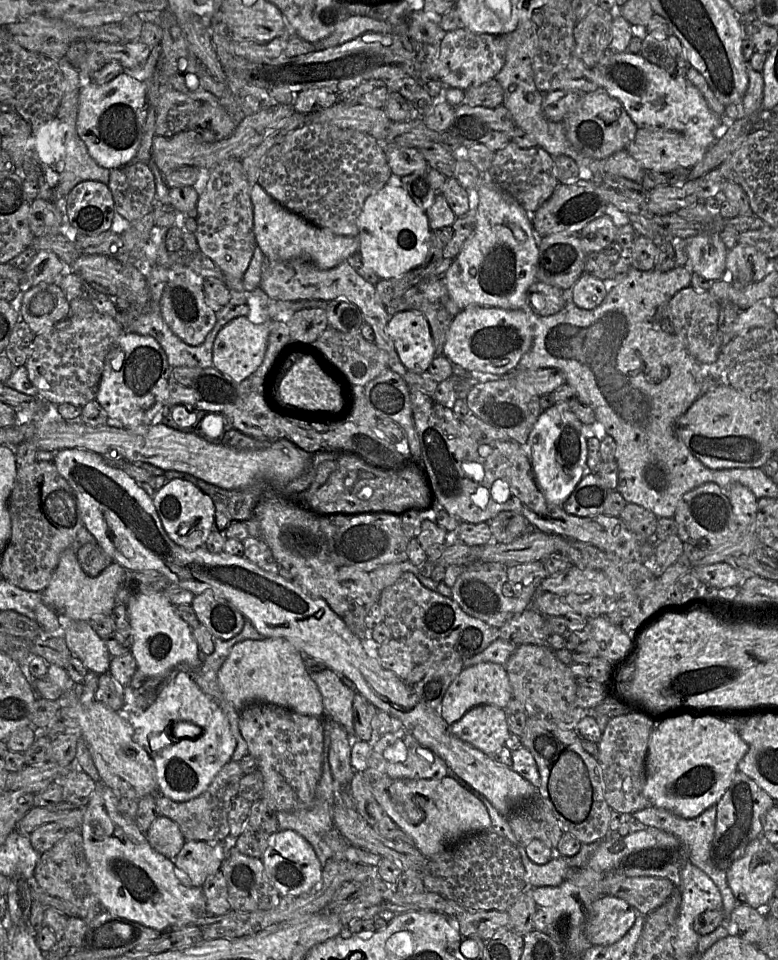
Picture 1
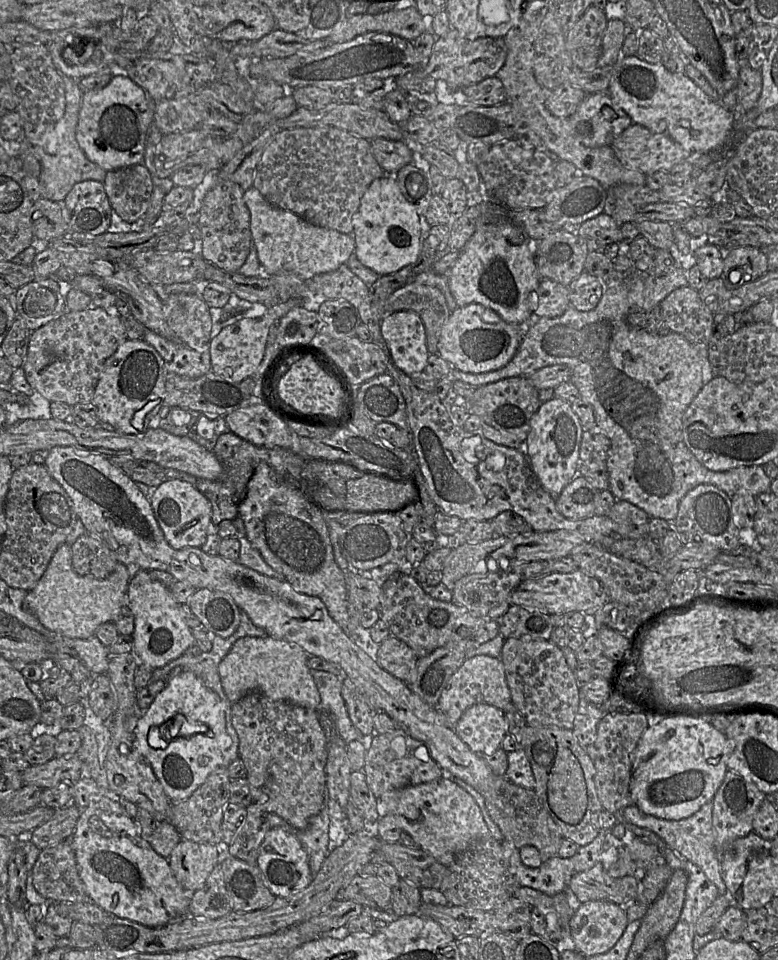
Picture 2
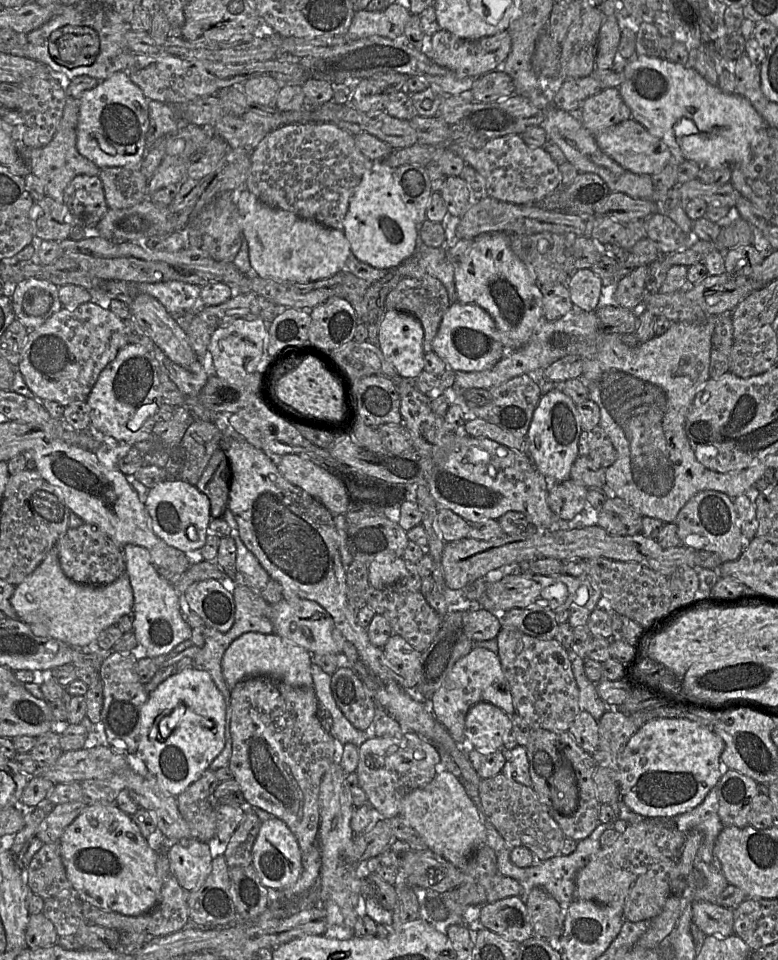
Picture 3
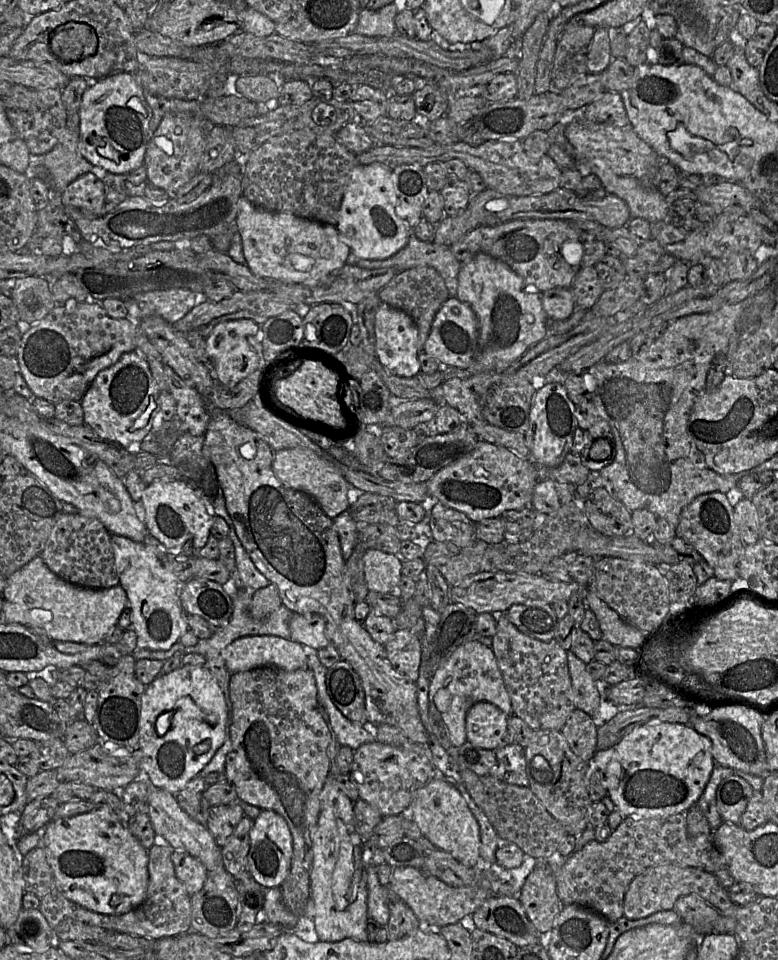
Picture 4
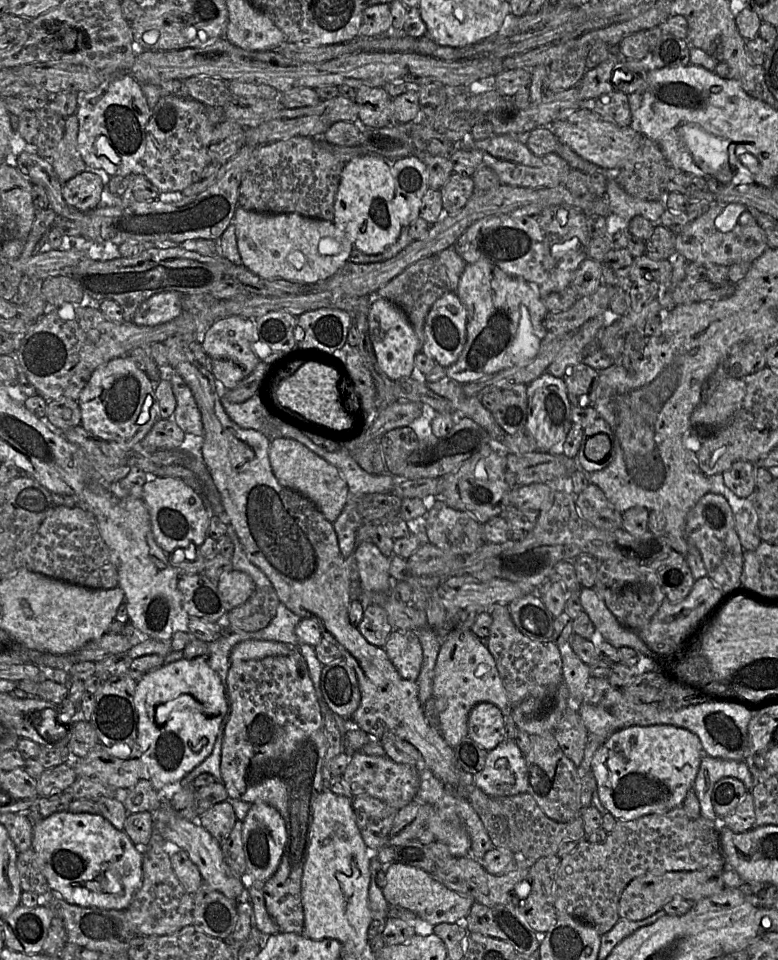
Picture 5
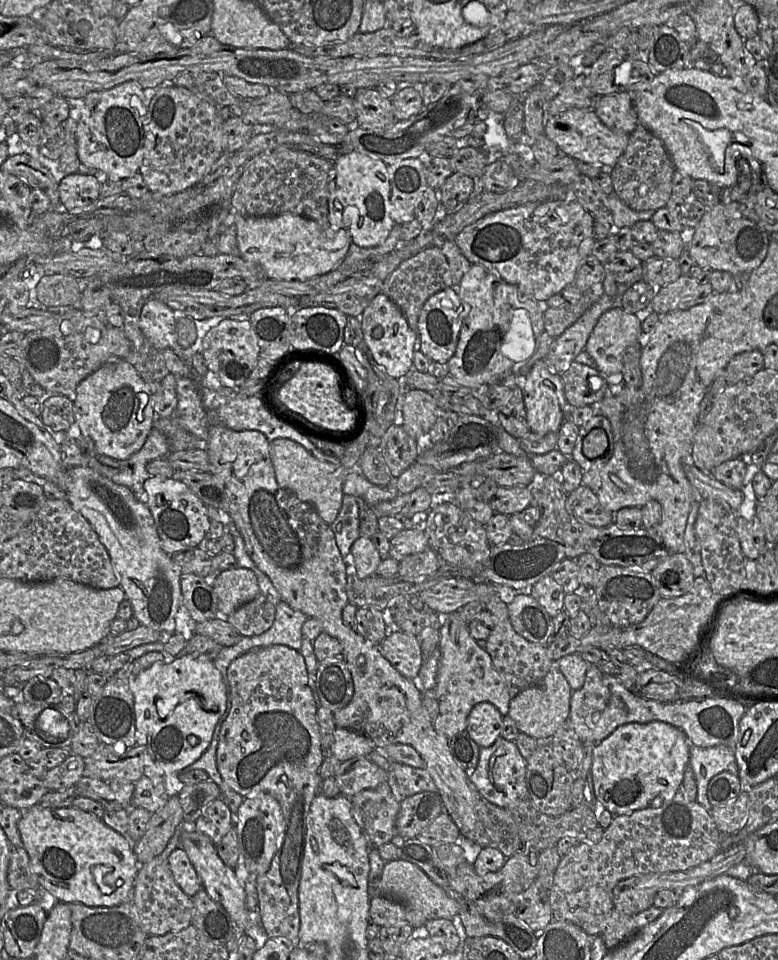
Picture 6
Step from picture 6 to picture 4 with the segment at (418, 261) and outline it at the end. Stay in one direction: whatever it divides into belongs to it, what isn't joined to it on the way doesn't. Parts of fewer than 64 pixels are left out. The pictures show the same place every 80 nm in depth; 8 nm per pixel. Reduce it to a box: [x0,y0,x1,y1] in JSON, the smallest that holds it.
[378,266,450,350]

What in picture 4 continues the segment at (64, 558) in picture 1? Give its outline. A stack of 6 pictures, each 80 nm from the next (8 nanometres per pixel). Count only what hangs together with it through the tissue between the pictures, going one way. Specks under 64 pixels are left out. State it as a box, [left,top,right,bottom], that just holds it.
[3,556,128,645]

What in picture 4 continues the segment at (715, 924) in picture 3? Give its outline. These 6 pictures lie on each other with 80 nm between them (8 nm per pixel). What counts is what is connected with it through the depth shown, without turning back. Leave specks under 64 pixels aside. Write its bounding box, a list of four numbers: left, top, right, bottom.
[673,894,719,935]

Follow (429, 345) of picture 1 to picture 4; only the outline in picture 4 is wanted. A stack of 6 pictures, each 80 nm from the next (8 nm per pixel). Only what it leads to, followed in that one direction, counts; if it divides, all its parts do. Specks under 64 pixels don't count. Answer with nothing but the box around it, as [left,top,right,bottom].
[375,303,421,377]

